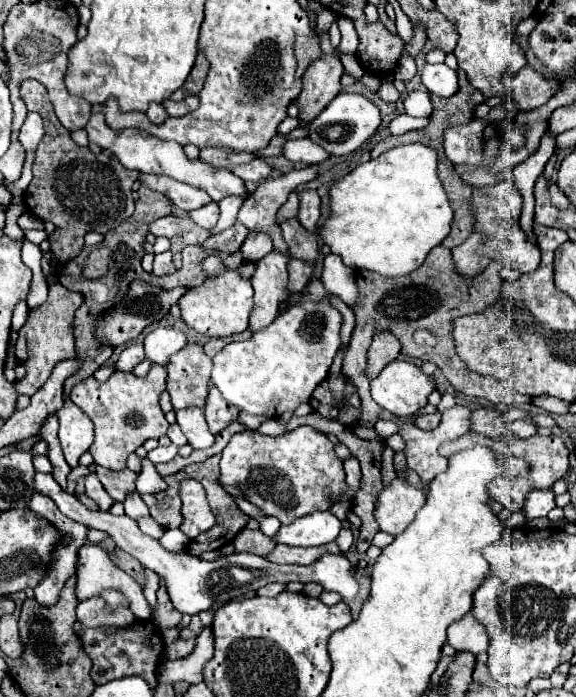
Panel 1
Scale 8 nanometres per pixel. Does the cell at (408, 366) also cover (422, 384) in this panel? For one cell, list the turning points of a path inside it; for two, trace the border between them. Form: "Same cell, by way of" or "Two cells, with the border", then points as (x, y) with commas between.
Same cell, by way of (411, 377)

